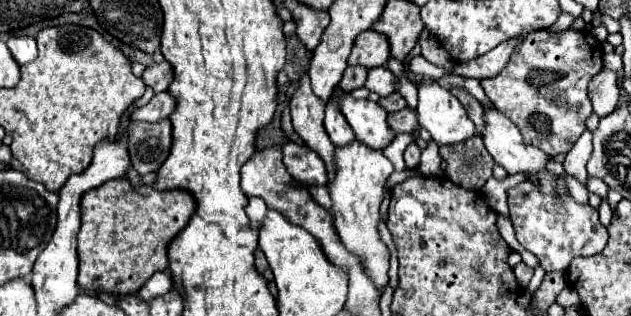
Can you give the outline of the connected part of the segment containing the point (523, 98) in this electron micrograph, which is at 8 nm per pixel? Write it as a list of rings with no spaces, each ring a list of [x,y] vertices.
[[[537,30],[525,36],[525,42],[513,52],[507,68],[495,78],[481,80],[481,86],[495,108],[515,122],[525,142],[545,150],[549,156],[567,154],[593,114],[587,84],[603,68],[601,56],[599,42],[589,32],[563,30],[551,34]]]

